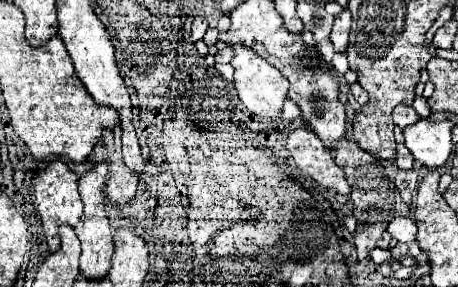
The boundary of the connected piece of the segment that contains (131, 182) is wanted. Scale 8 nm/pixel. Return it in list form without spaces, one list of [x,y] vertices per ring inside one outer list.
[[[115,129],[115,133],[105,131],[103,141],[107,147],[107,163],[109,163],[109,175],[107,175],[107,199],[117,205],[123,207],[127,203],[133,201],[135,191],[137,191],[137,177],[125,167],[123,157],[121,157],[121,147],[117,145],[119,137],[119,129]]]

